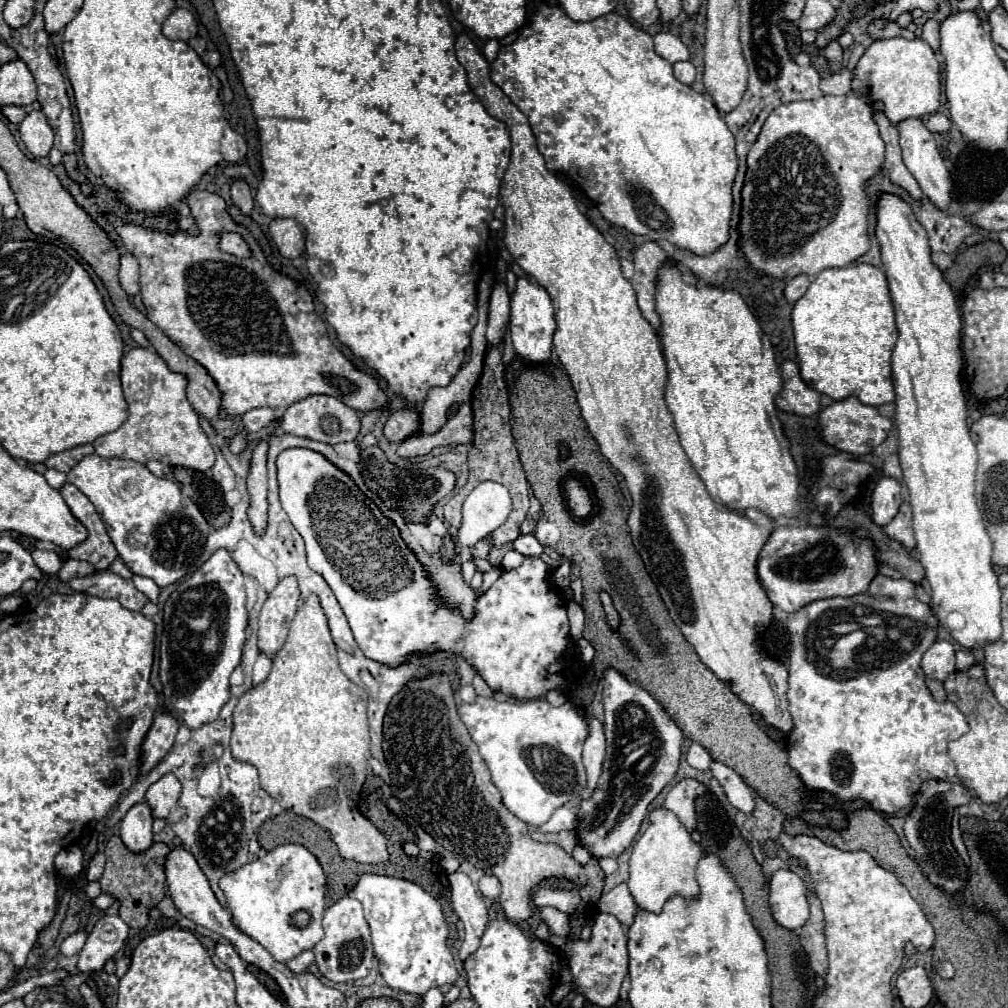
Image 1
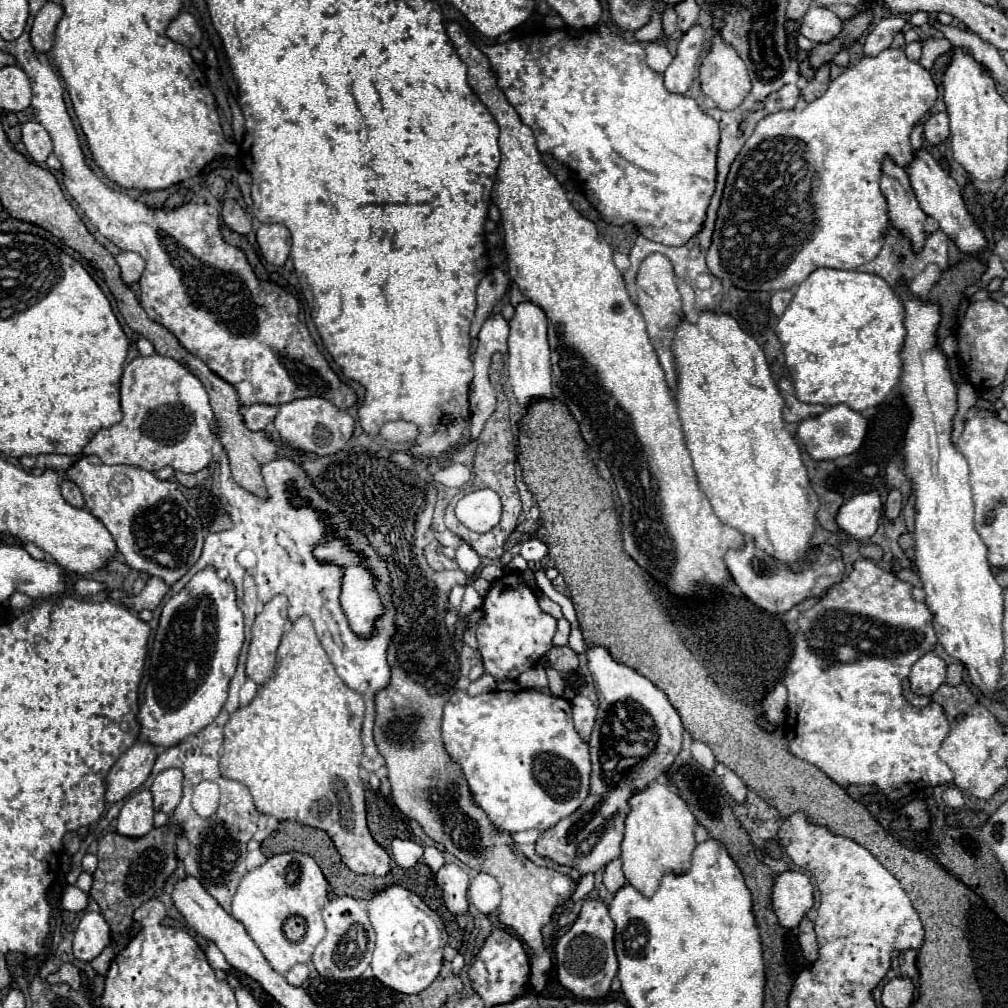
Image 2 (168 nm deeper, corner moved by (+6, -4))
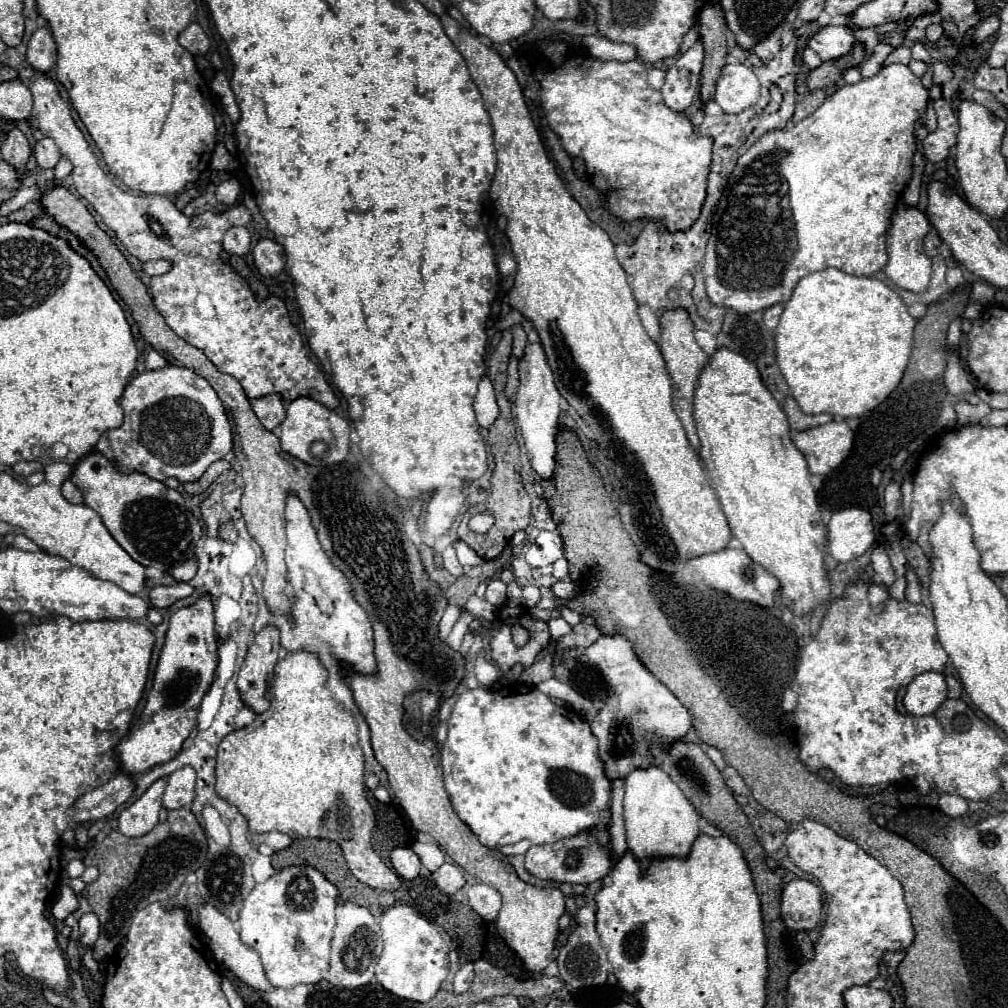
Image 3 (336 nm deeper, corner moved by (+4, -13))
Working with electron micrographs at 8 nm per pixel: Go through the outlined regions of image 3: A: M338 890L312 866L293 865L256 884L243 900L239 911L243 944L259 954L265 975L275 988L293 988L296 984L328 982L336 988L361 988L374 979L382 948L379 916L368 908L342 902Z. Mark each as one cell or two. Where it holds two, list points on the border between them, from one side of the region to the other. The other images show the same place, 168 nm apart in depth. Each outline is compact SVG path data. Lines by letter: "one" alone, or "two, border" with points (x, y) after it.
A: two, border (345, 903), (341, 903), (335, 910), (335, 925), (329, 943), (329, 966), (325, 980)

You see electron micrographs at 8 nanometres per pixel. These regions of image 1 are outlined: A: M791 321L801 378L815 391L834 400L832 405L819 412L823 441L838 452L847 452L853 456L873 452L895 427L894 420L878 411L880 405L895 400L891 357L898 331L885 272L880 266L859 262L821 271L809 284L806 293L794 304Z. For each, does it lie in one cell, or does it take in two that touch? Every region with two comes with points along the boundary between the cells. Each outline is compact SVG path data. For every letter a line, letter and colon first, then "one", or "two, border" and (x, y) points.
A: two, border (834, 402), (848, 396), (854, 396), (863, 403), (877, 408)

